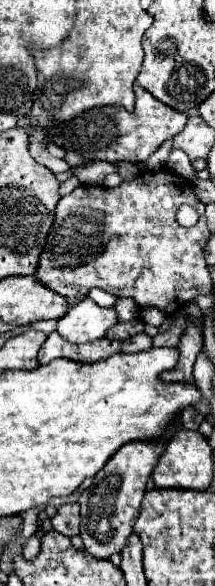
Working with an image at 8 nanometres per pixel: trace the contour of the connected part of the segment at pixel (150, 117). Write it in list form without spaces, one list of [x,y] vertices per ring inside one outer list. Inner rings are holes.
[[[138,84],[134,88],[136,88],[136,110],[132,114],[122,108],[114,108],[114,106],[94,108],[94,110],[84,112],[82,116],[74,118],[72,122],[58,124],[58,130],[48,132],[46,140],[58,142],[58,146],[68,148],[68,150],[72,148],[88,160],[144,162],[166,140],[174,138],[178,132],[182,132],[182,128],[186,126],[186,114],[162,104],[158,98],[154,98],[150,92],[146,92]]]

